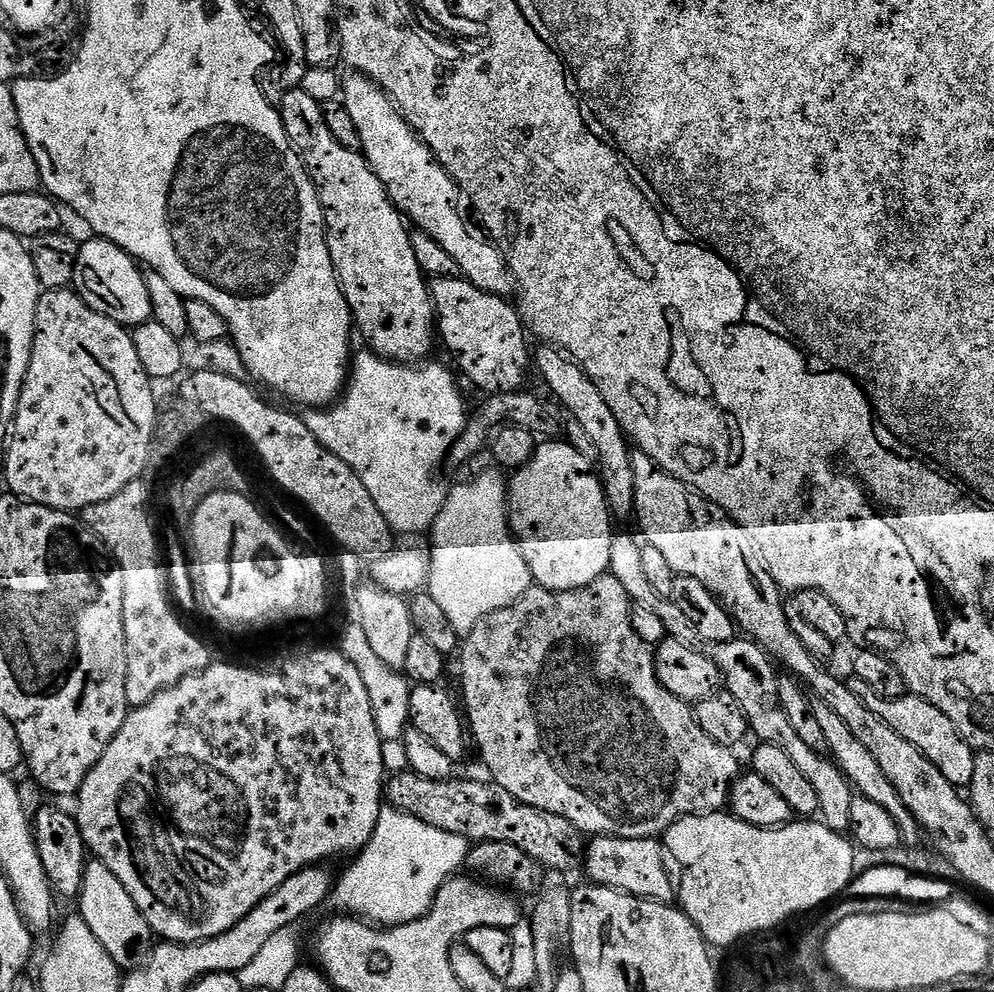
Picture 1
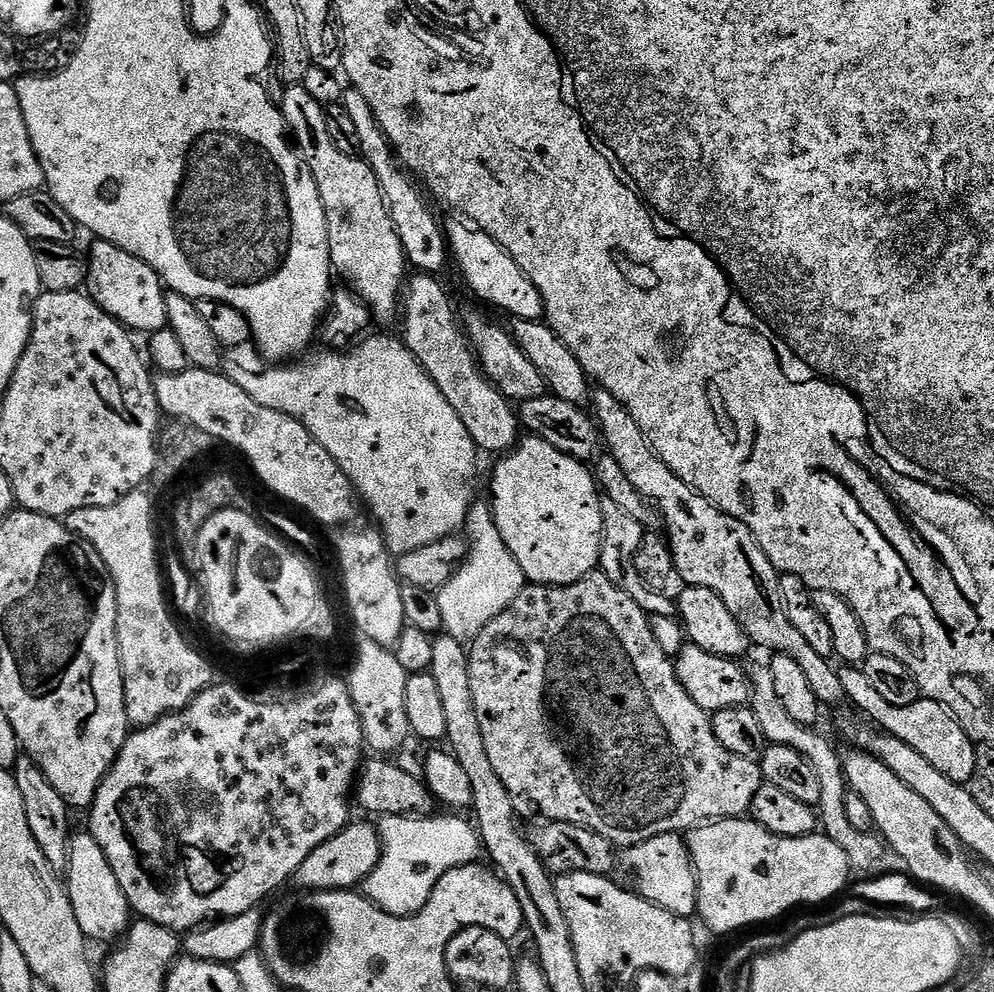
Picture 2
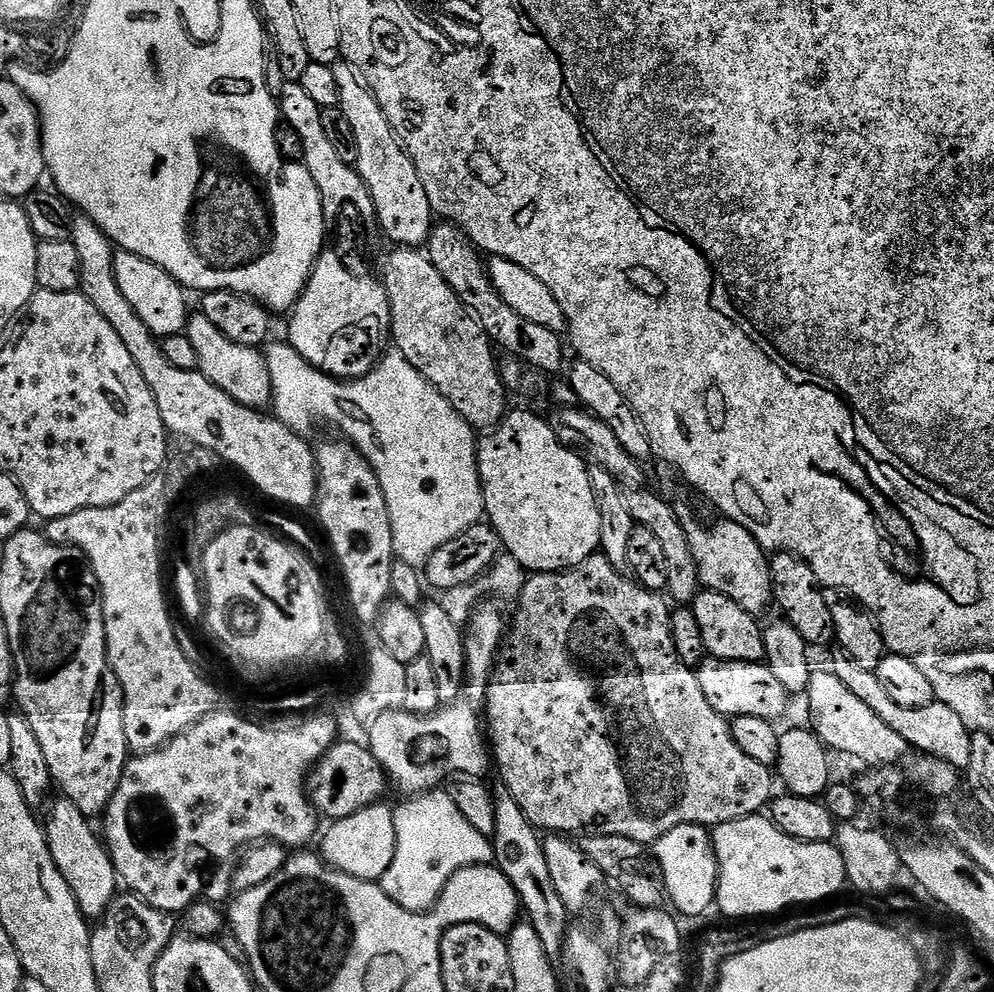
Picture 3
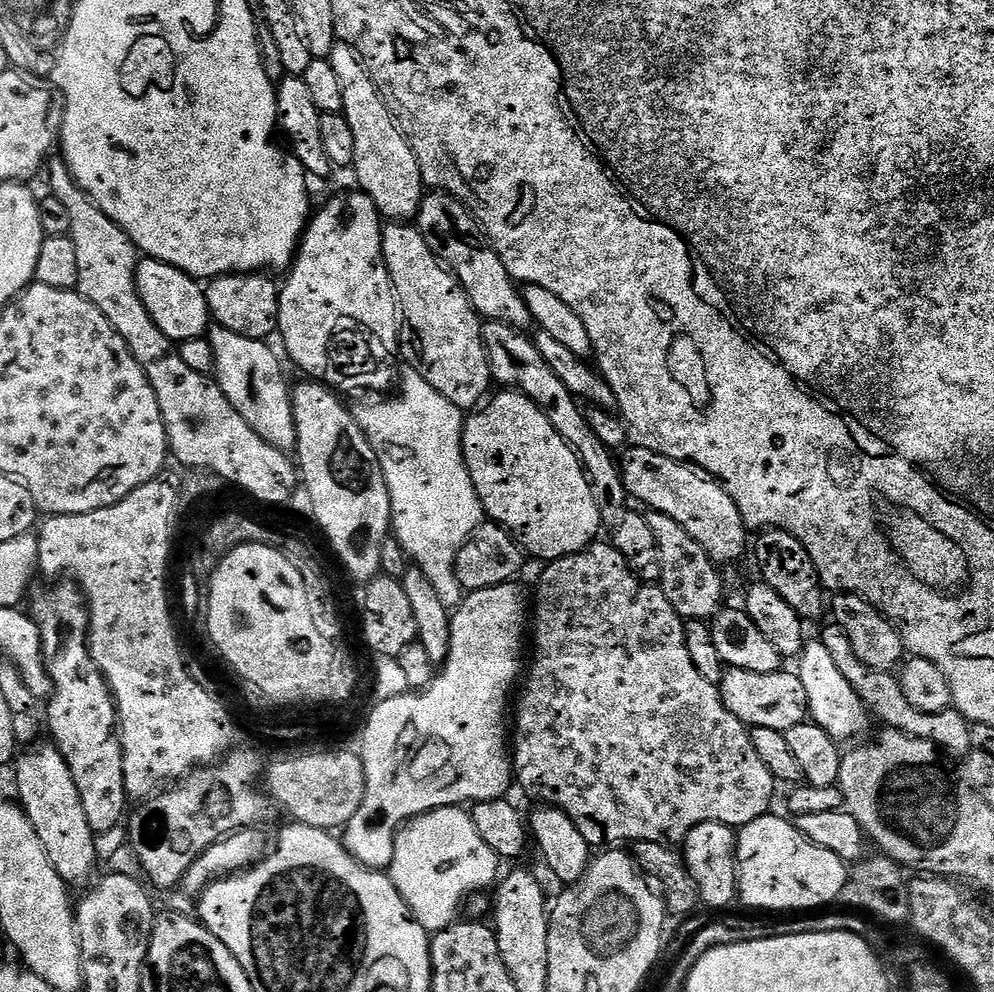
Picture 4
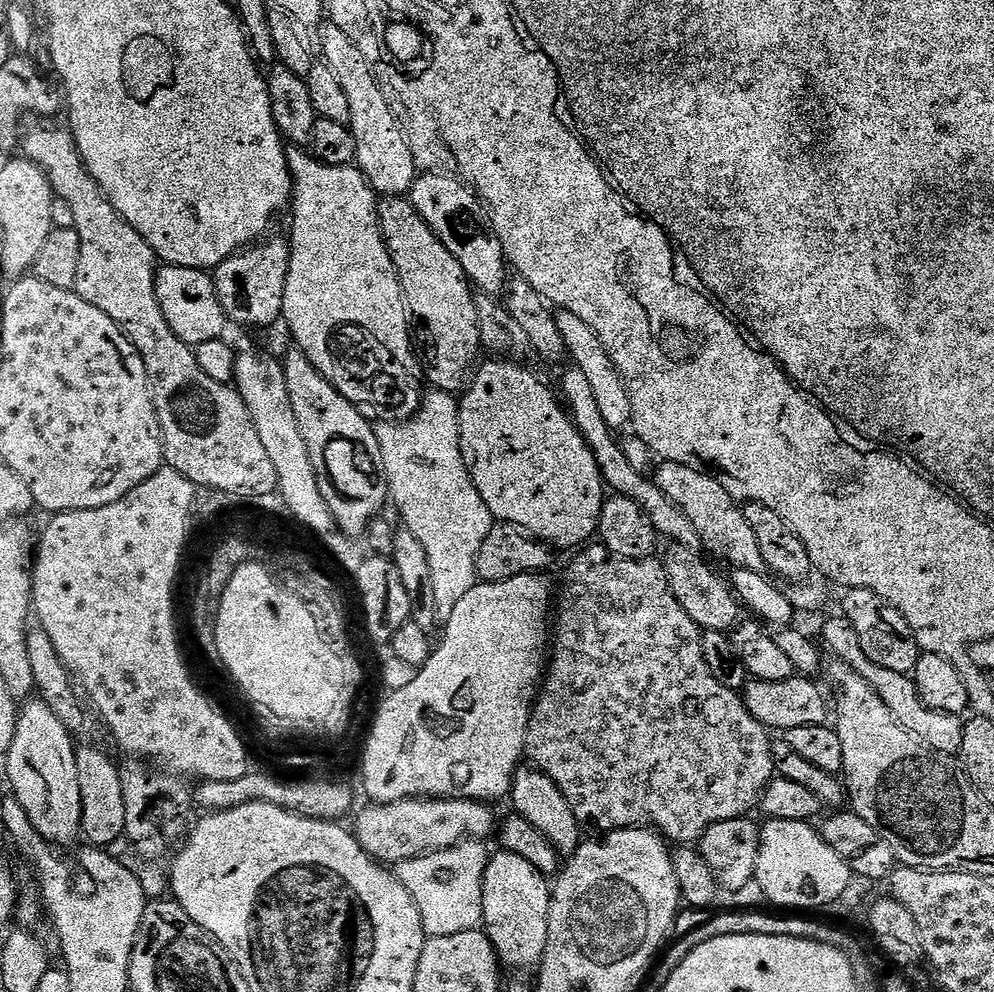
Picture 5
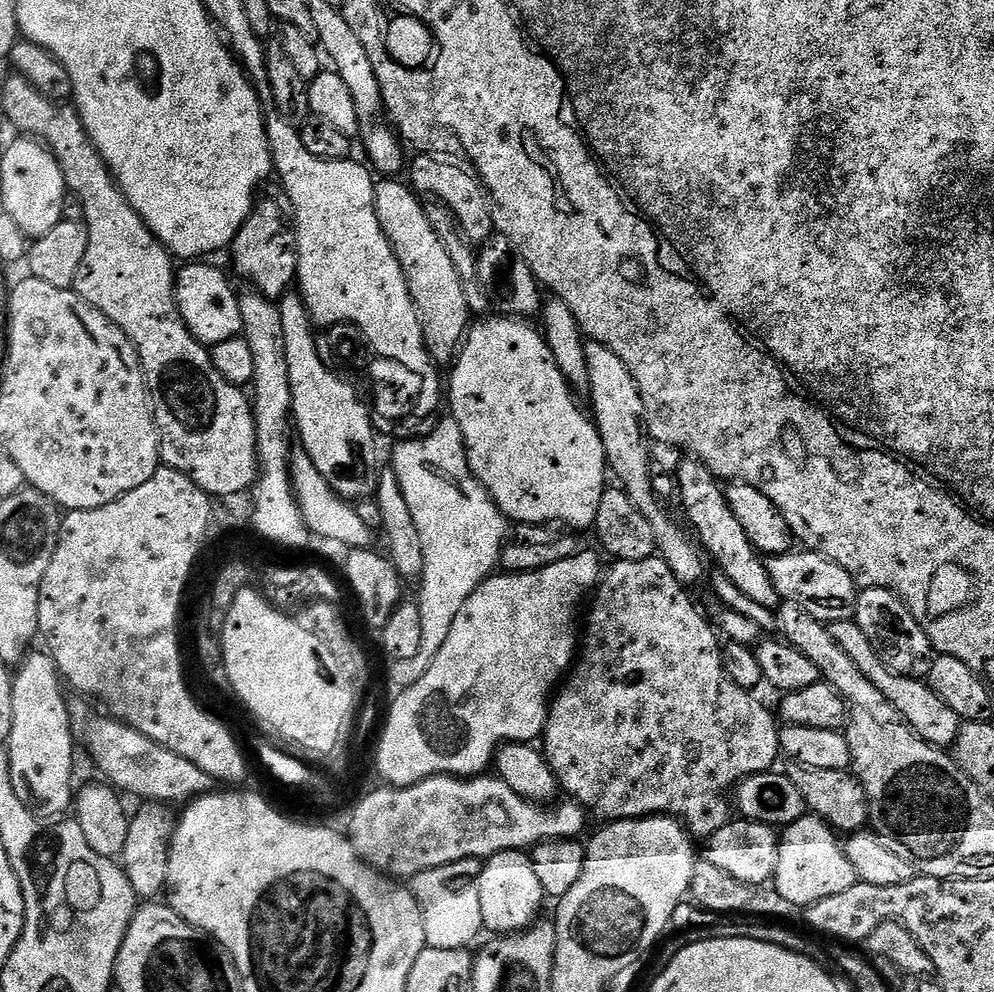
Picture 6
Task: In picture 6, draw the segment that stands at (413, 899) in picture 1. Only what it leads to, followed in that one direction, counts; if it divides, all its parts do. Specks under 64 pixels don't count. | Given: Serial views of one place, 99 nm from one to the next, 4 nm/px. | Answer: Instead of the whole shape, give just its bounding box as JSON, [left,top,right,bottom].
[410,860,485,950]

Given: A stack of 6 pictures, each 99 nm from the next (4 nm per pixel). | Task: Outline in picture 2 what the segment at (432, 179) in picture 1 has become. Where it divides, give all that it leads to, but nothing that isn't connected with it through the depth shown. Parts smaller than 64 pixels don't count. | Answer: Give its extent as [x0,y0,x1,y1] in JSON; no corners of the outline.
[442,219,544,320]

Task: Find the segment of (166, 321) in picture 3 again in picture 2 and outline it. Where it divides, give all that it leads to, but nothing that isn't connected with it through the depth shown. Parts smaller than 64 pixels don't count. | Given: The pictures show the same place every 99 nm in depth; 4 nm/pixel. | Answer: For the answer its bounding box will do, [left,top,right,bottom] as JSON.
[86,240,168,334]

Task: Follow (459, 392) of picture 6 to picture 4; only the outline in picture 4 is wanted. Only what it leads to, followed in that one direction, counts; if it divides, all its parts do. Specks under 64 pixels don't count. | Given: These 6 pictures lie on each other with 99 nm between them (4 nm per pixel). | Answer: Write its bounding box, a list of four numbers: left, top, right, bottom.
[464,392,602,562]

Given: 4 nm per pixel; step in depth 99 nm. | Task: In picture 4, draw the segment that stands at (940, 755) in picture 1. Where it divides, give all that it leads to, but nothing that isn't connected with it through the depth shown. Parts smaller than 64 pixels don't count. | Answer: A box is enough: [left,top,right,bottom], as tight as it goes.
[818,622,972,758]

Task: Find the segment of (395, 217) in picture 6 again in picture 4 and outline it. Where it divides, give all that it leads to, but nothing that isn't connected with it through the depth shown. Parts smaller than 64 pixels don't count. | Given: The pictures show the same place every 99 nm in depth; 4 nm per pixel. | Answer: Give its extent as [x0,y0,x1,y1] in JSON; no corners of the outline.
[382,222,494,410]

